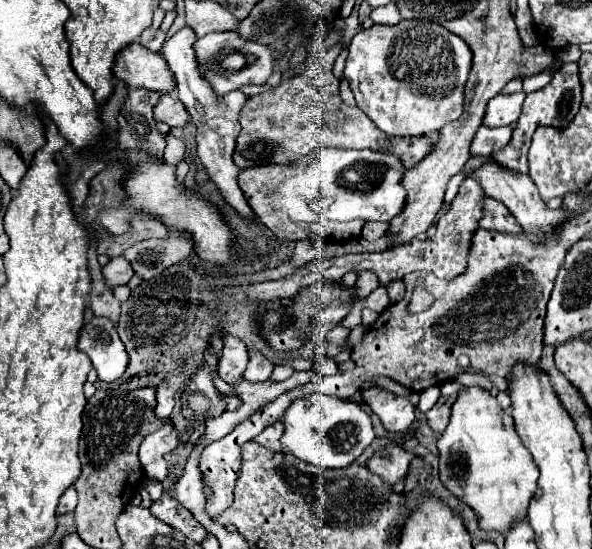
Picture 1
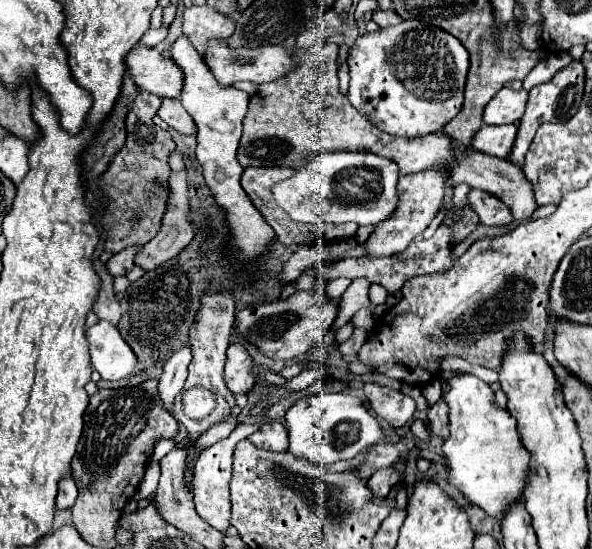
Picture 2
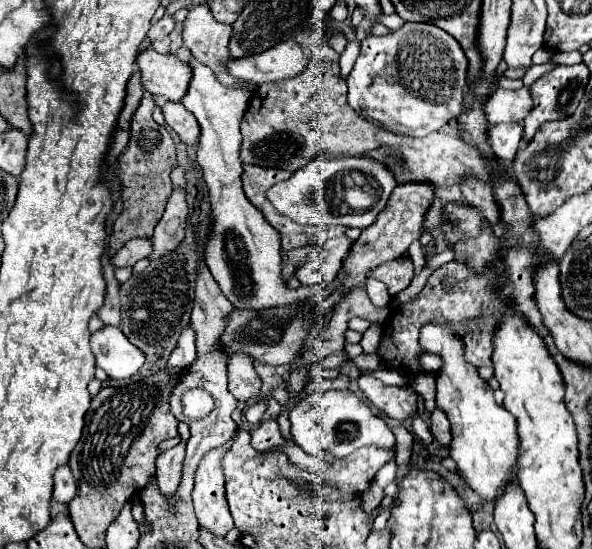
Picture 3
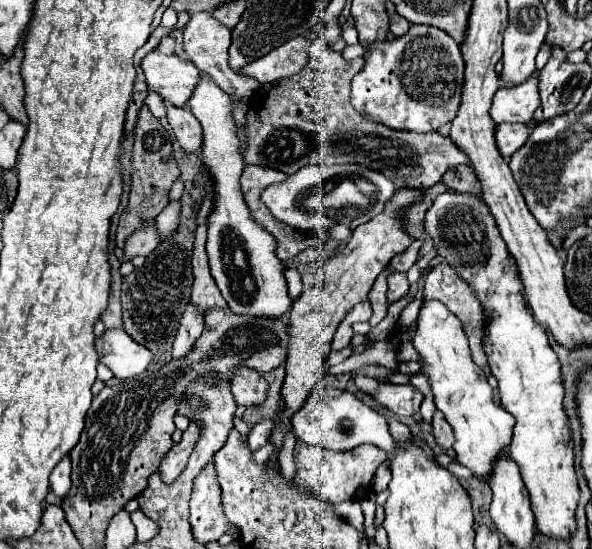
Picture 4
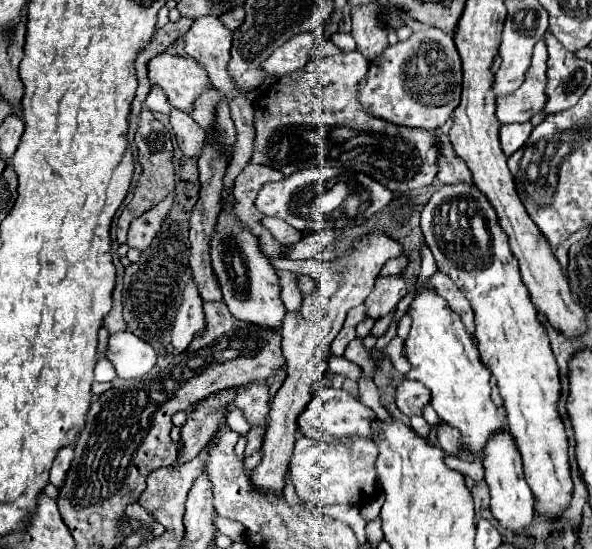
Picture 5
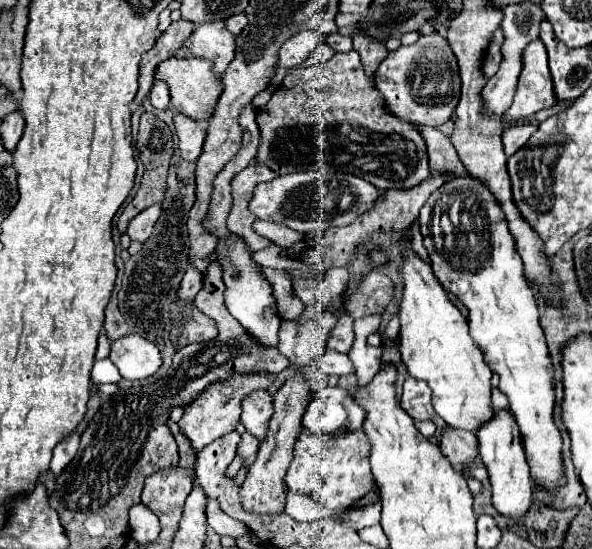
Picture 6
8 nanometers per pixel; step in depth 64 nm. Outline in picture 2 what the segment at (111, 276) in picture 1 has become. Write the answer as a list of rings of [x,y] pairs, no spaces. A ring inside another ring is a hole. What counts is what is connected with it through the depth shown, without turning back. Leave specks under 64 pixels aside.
[[[132,246],[132,248],[124,248],[124,252],[118,252],[114,254],[110,260],[108,260],[108,272],[112,276],[116,274],[128,274],[134,266],[134,258],[136,258],[136,252],[140,252],[140,246]]]

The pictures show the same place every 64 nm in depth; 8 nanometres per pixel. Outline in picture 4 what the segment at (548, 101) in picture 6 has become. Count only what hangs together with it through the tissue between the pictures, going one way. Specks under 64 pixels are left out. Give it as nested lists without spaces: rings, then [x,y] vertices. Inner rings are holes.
[[[544,42],[536,56],[536,70],[532,78],[516,88],[500,88],[494,94],[494,104],[490,108],[490,116],[496,124],[500,122],[530,122],[536,108],[540,106],[540,90],[538,90],[538,76],[544,64],[550,58],[550,46]]]

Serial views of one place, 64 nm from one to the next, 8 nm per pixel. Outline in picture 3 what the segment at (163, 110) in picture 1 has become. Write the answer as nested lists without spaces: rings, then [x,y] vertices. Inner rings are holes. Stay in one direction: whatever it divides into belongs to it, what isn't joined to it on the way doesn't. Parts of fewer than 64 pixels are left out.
[[[166,102],[162,110],[164,110],[166,124],[178,134],[178,138],[186,146],[196,146],[198,144],[198,136],[200,136],[200,124],[192,116],[192,112],[188,112],[178,102]]]

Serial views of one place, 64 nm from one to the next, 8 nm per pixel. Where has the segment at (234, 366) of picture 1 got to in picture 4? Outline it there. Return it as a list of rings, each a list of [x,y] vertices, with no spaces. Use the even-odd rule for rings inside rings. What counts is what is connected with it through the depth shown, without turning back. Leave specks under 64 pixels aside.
[[[238,368],[232,380],[232,396],[238,406],[258,408],[264,404],[268,392],[268,382],[254,370]]]

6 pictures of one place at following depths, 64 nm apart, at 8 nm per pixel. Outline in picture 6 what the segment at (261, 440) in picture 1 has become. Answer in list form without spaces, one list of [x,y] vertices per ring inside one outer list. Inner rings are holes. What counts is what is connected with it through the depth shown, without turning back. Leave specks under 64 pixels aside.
[[[244,434],[242,436],[242,442],[238,444],[238,456],[244,460],[242,464],[248,468],[252,466],[254,458],[256,458],[256,452],[258,452],[258,440],[252,436],[252,434]]]

